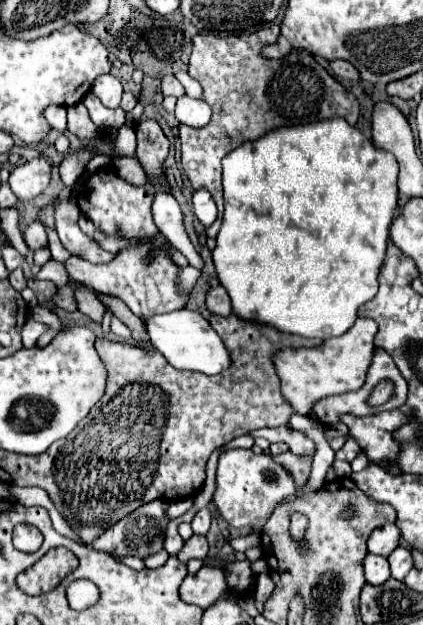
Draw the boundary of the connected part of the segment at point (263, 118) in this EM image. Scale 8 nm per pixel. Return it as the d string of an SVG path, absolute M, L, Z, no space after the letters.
M268 25L260 31L250 34L230 34L225 37L219 35L196 35L192 39L192 55L190 55L190 67L188 73L198 79L204 87L204 101L212 107L212 119L202 129L192 127L178 127L180 129L180 143L182 143L182 167L184 173L192 183L198 183L198 187L206 187L214 201L216 201L218 216L215 222L206 230L207 237L216 238L219 233L223 213L224 198L222 189L222 157L242 145L244 141L254 141L272 129L278 127L290 127L290 125L306 125L310 121L324 121L330 117L342 117L348 125L356 125L358 119L358 101L352 93L348 93L318 61L312 57L312 53L304 49L292 49L282 59L268 59L262 55L262 49L266 45L274 45L280 35L278 25Z

